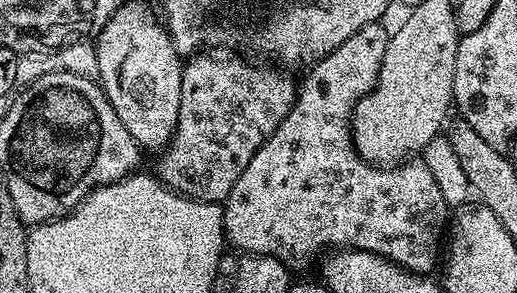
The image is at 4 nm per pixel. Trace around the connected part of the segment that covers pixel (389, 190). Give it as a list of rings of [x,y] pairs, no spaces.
[[[381,22],[364,25],[359,31],[352,33],[352,37],[348,37],[348,41],[344,41],[344,45],[340,45],[340,49],[336,49],[331,55],[326,55],[318,60],[307,70],[310,72],[306,75],[306,84],[303,87],[301,84],[300,90],[295,94],[294,104],[288,113],[288,117],[284,117],[284,121],[280,121],[276,133],[272,133],[272,137],[268,137],[268,141],[264,141],[264,145],[256,153],[256,157],[252,157],[252,161],[248,161],[248,169],[244,169],[244,173],[240,173],[240,181],[236,181],[236,185],[232,185],[232,193],[224,201],[222,229],[225,242],[229,246],[230,243],[234,246],[231,248],[251,255],[273,255],[274,258],[279,259],[290,269],[308,266],[314,258],[317,260],[327,249],[377,251],[388,261],[406,267],[409,271],[415,271],[417,275],[430,275],[433,272],[433,267],[439,266],[440,248],[443,246],[444,232],[448,227],[448,208],[444,201],[444,193],[440,193],[440,185],[436,185],[436,177],[432,177],[432,173],[428,173],[426,162],[421,158],[414,157],[392,167],[375,167],[374,164],[363,161],[354,152],[354,141],[350,137],[350,115],[354,112],[358,100],[370,94],[375,81],[378,80],[380,65],[384,61],[384,49],[388,45],[390,35],[382,26]]]

